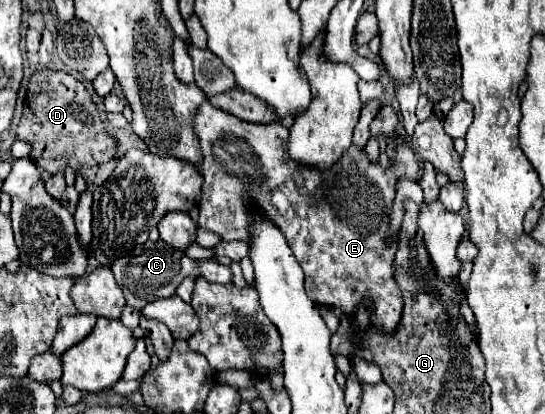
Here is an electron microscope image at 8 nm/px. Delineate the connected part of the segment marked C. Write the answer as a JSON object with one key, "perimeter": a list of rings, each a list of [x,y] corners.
{"perimeter":[[[159,240],[159,242],[145,242],[143,246],[137,246],[137,250],[133,250],[133,254],[117,258],[113,262],[111,270],[113,270],[119,286],[125,292],[127,306],[137,308],[137,310],[141,310],[145,304],[157,300],[157,298],[173,296],[175,288],[179,286],[179,282],[187,274],[197,274],[197,276],[207,278],[209,282],[223,284],[223,286],[229,286],[231,278],[233,278],[229,266],[223,266],[223,264],[219,264],[215,260],[201,260],[201,262],[191,260],[181,250],[175,250],[175,248],[167,246],[163,240]]]}

